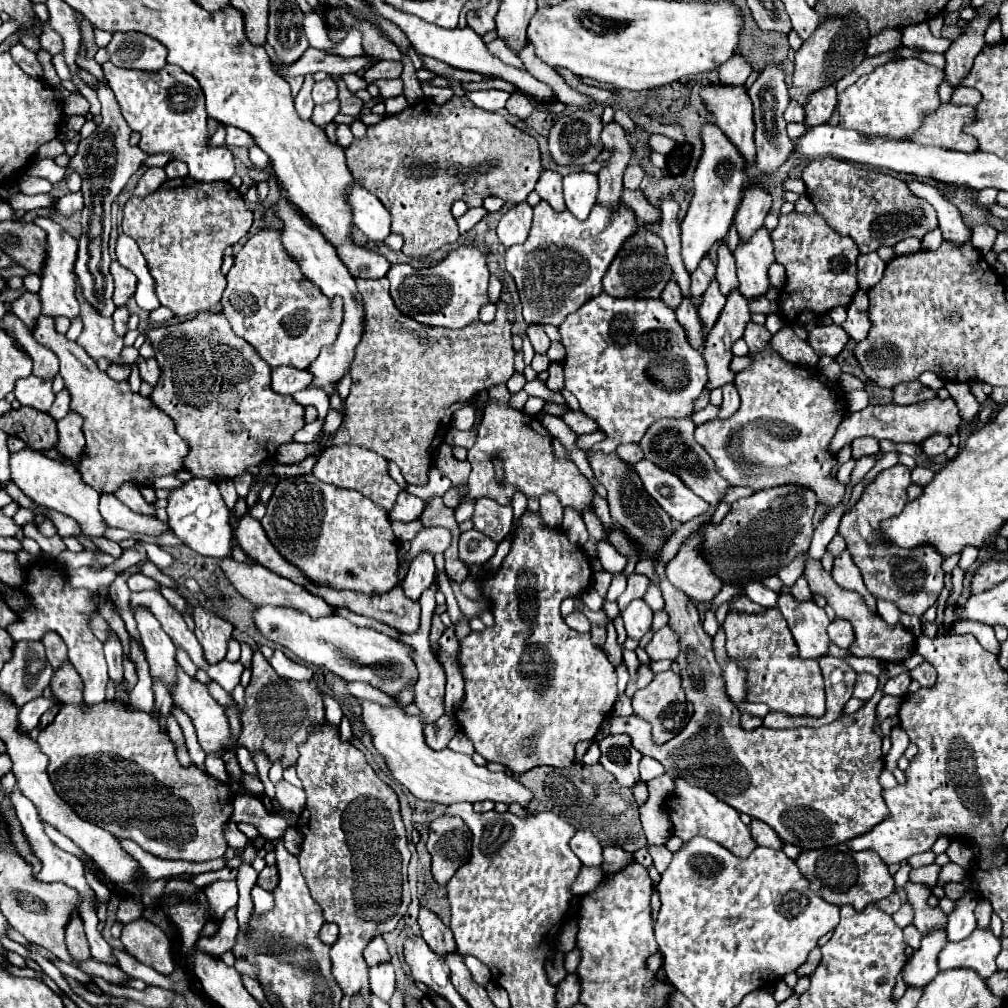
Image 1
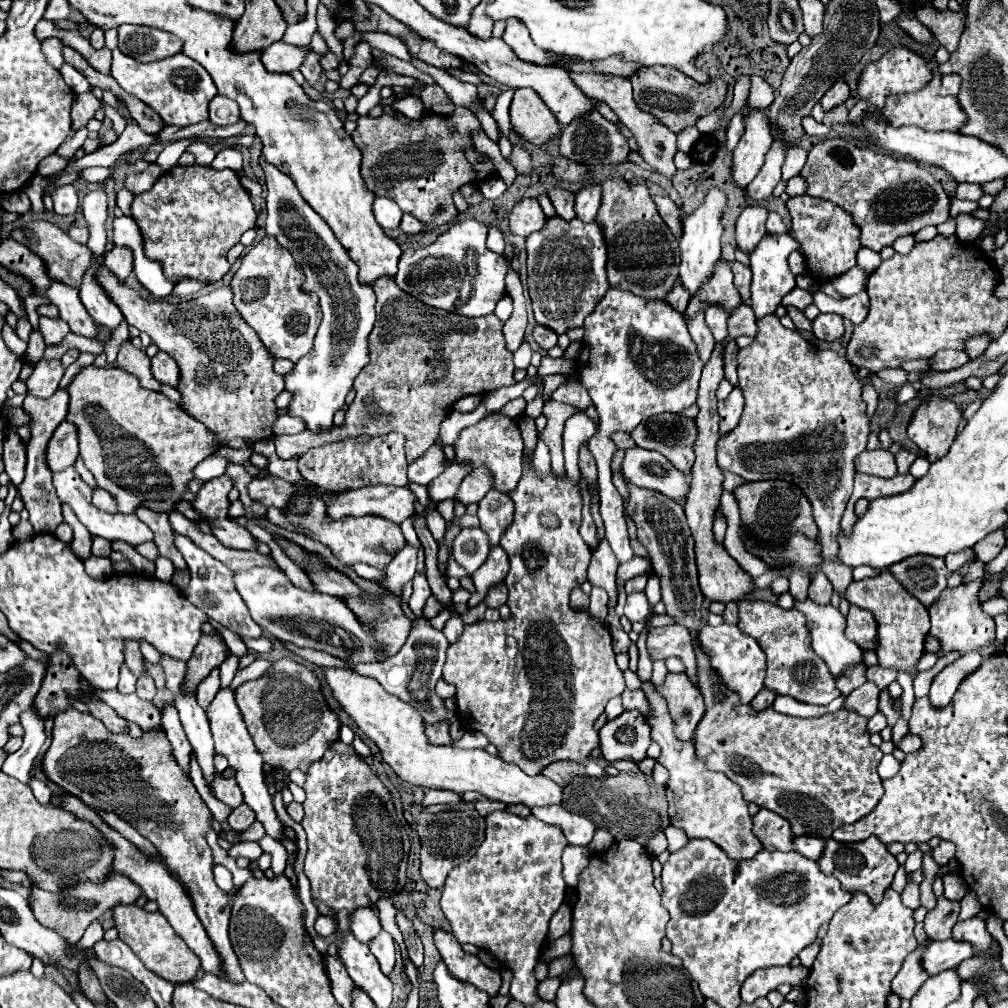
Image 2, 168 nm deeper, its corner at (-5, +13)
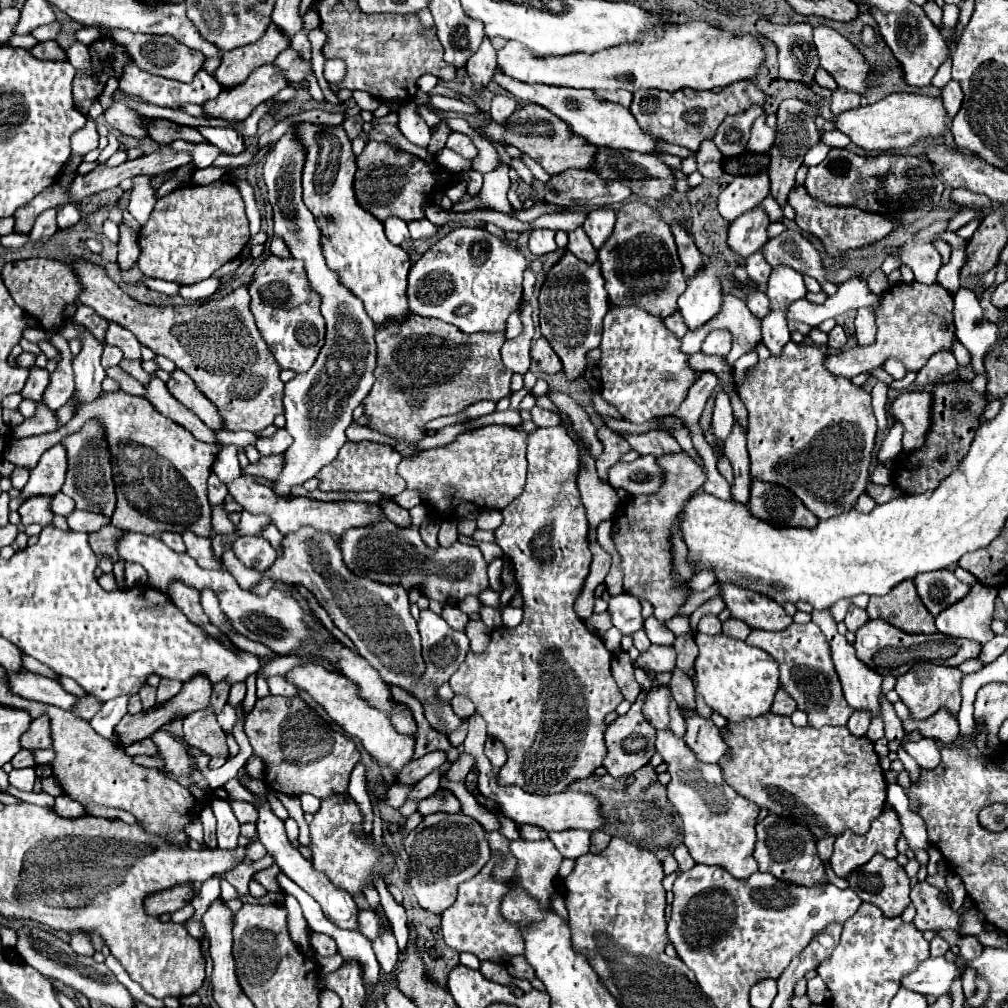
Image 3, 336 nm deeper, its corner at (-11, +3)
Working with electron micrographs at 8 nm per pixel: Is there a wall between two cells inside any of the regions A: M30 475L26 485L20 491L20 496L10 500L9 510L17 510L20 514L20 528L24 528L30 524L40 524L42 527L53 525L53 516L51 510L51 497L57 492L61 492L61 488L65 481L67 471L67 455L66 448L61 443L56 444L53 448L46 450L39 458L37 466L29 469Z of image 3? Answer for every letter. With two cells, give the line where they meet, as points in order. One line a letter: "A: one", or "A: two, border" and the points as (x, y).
A: two, border (50, 497), (41, 495), (30, 497), (17, 510)

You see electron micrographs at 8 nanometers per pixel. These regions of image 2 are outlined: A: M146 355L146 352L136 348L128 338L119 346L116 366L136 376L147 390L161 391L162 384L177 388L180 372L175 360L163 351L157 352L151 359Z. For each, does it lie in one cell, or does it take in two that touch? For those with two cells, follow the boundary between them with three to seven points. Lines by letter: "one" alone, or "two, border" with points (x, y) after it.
A: two, border (151, 359), (150, 371), (161, 384)

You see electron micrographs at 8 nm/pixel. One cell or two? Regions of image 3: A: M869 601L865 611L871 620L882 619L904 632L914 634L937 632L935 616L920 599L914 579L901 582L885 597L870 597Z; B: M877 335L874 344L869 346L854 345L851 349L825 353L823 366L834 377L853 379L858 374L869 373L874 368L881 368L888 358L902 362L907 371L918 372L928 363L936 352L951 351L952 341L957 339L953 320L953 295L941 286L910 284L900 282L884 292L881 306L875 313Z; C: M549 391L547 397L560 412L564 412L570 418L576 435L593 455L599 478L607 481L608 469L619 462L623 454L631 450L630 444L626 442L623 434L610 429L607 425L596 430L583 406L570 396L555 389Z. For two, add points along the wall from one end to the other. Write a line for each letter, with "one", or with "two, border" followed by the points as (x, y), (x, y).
A: one
B: one
C: two, border (597, 430), (595, 435), (602, 447), (597, 459)

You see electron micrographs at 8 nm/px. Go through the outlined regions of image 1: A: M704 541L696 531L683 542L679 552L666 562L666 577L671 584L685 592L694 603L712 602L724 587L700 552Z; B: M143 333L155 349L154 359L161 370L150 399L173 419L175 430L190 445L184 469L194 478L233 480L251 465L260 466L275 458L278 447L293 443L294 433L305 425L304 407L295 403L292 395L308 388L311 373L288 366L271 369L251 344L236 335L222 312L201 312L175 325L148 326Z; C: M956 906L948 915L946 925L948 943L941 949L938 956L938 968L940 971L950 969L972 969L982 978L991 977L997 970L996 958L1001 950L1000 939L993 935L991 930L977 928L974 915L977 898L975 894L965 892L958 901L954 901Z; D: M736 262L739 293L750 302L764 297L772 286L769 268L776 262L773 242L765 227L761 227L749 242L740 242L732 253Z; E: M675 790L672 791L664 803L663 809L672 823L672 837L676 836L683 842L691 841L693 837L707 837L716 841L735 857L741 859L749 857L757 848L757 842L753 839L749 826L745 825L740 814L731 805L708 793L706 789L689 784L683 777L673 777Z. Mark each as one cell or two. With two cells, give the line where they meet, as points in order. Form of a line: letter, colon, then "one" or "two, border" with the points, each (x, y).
A: one
B: two, border (271, 369), (269, 371), (270, 386), (276, 392), (291, 396)
C: two, border (978, 928), (961, 940), (948, 942)
D: one
E: one

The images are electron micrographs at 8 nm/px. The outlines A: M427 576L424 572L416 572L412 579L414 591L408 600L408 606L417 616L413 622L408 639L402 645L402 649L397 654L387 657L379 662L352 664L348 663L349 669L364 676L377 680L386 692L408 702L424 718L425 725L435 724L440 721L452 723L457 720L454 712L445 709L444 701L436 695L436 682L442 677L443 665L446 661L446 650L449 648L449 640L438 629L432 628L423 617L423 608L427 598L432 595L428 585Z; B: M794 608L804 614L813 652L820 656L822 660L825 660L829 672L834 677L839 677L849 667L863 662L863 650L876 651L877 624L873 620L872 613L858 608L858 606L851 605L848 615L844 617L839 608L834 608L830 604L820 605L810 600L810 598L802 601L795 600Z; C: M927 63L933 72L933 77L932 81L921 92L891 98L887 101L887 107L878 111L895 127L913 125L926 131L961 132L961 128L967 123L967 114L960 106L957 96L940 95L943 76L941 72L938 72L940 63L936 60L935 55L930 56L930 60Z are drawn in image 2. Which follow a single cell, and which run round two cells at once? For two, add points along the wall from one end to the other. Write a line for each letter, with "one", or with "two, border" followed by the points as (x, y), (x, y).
A: one
B: two, border (845, 617), (844, 634), (863, 649)
C: one

